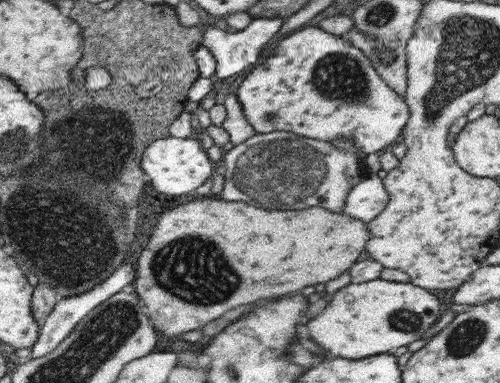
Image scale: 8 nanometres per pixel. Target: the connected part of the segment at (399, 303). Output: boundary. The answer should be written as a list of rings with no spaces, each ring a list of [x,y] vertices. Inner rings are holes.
[[[377,278],[353,283],[335,294],[331,304],[309,324],[311,336],[335,356],[361,360],[393,348],[417,342],[439,318],[439,300],[413,282],[391,282]]]

